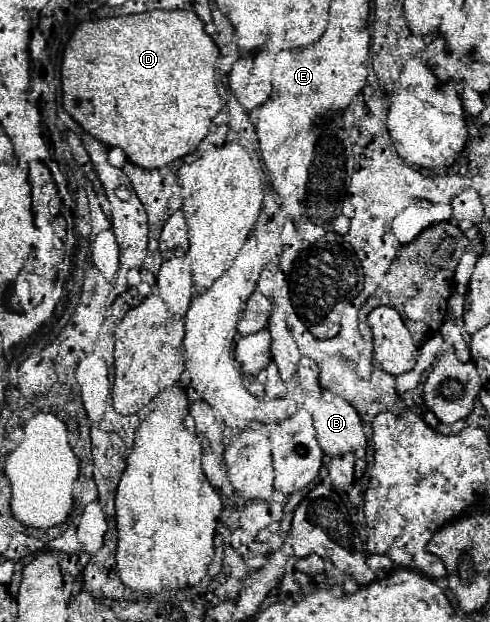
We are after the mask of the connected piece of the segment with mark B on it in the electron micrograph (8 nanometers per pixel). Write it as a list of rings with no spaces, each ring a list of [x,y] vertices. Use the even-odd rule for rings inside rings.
[[[341,396],[319,404],[313,412],[313,426],[319,448],[331,456],[365,446],[359,414]]]

